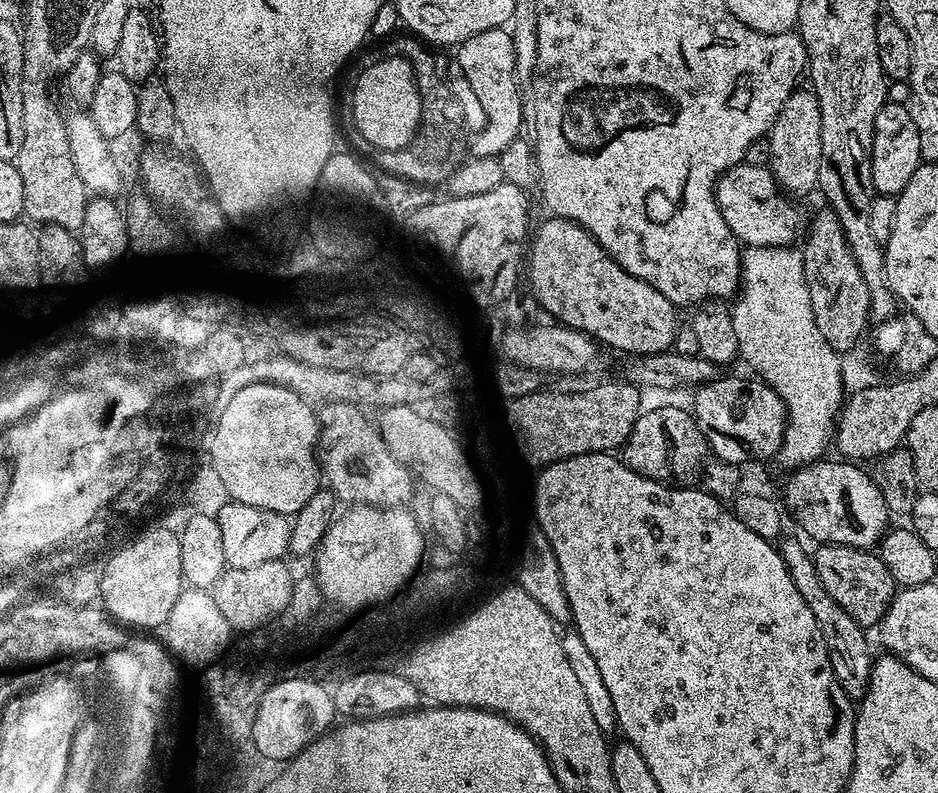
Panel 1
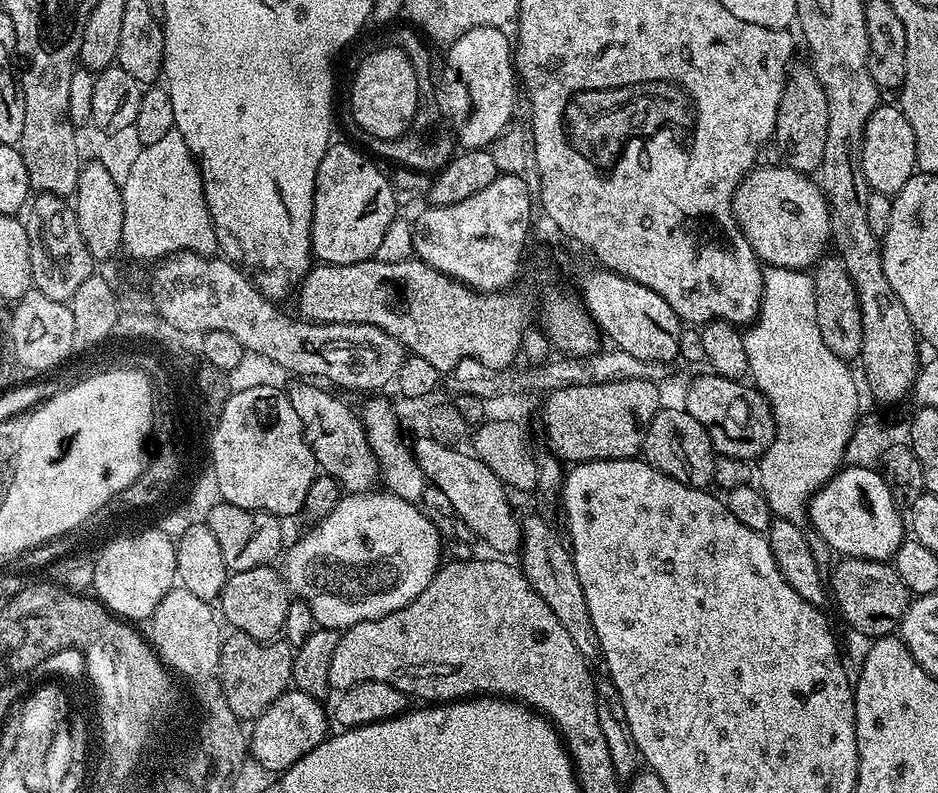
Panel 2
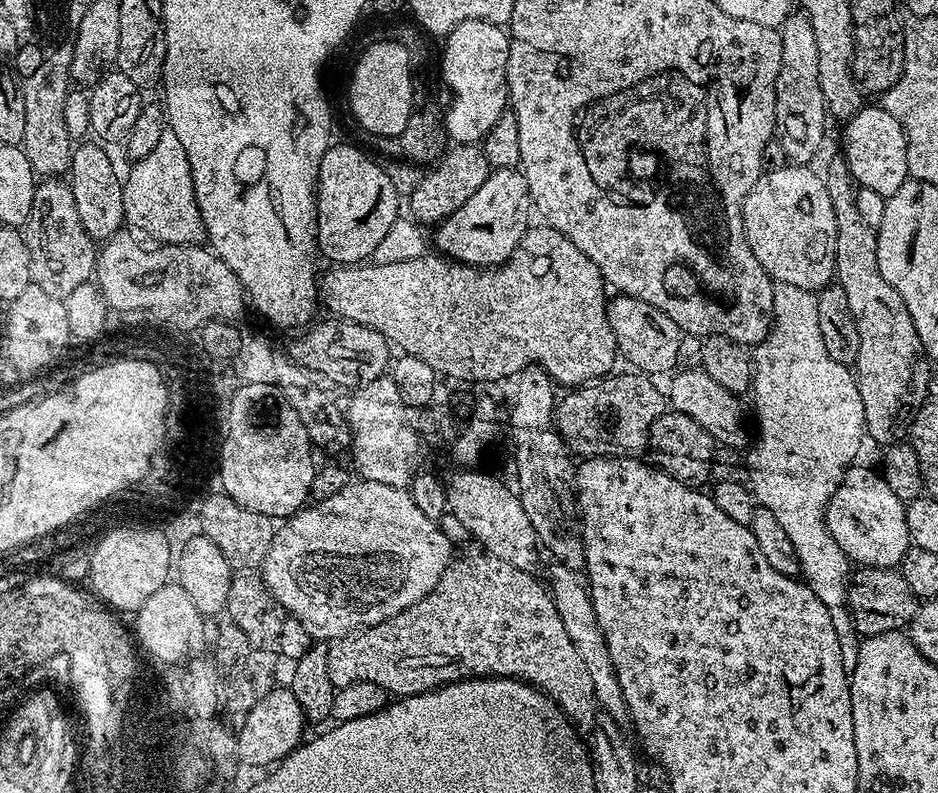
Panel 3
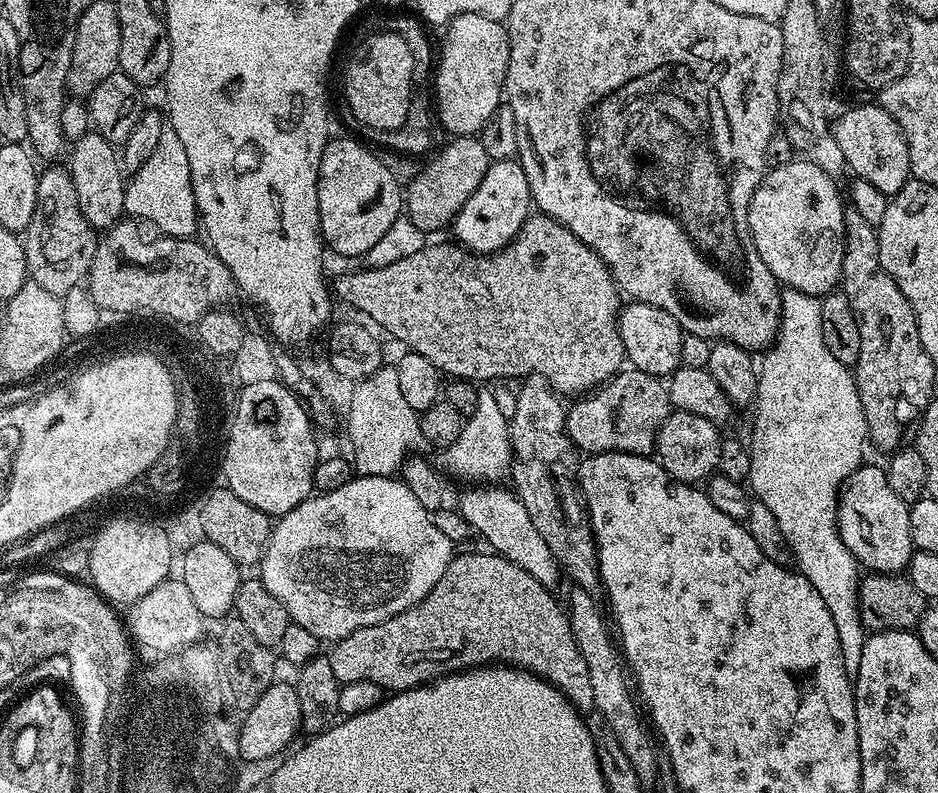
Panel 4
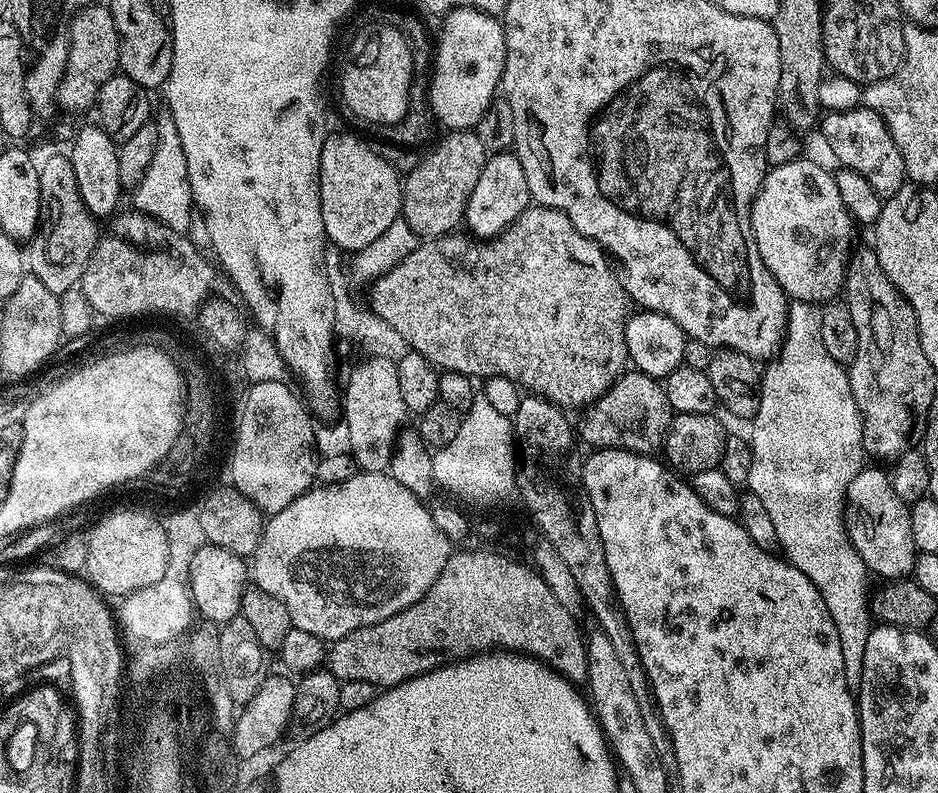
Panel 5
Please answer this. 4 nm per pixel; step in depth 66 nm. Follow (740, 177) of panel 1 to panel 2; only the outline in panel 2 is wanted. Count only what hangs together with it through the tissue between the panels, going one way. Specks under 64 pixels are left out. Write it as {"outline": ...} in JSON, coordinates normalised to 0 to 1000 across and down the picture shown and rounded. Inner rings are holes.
{"outline":[[[839,209],[805,211],[785,236],[780,264],[806,327],[816,334],[866,340],[884,317],[888,301],[887,269],[865,221],[848,217]]]}

